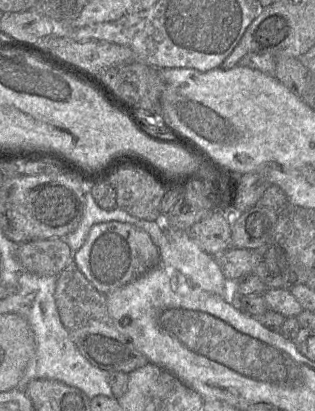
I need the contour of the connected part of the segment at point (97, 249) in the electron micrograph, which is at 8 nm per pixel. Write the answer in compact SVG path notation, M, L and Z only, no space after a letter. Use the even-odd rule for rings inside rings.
M109 221L91 227L85 243L73 254L72 260L97 291L108 295L159 265L160 254L143 229L129 223Z

